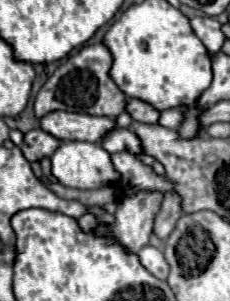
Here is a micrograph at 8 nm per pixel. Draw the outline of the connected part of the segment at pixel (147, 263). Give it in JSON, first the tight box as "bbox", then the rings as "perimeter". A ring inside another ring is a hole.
{"bbox":[139,246,169,280],"perimeter":[[[145,246],[139,250],[139,262],[145,266],[147,272],[151,272],[153,276],[157,276],[159,280],[165,280],[169,274],[169,264],[165,262],[165,256],[159,248],[153,246]]]}

